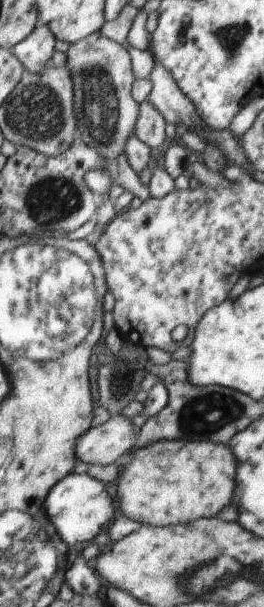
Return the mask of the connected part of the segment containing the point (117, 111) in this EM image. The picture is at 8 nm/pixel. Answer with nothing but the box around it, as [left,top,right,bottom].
[66,31,139,175]

